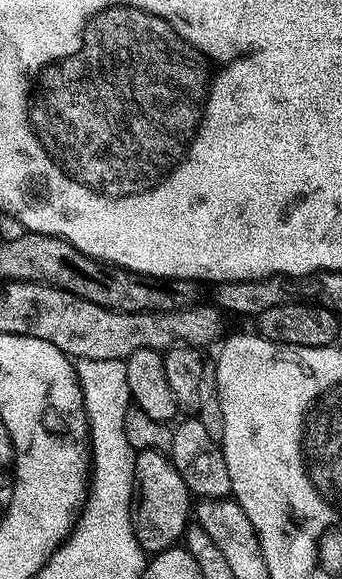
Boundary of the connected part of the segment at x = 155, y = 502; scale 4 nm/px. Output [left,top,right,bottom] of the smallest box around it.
[132,450,194,556]

